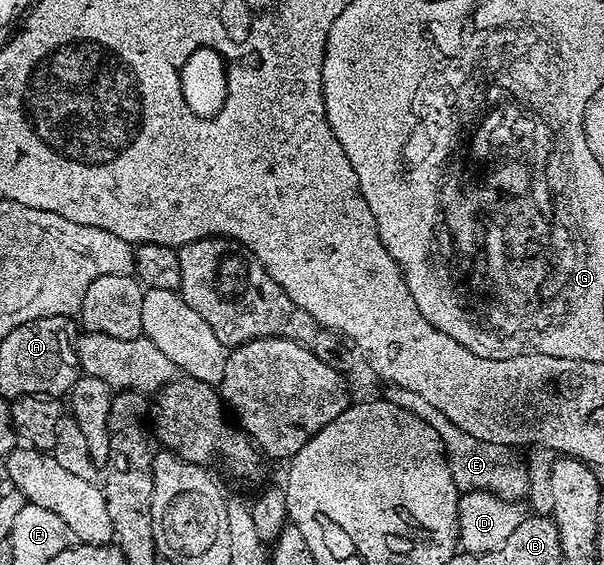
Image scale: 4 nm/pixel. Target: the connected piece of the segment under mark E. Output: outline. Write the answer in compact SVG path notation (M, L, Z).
M430 401L420 403L420 407L416 407L414 417L422 417L422 421L426 421L426 425L430 425L430 429L434 429L434 433L438 433L448 456L448 468L459 491L462 493L488 491L503 500L522 500L521 498L528 491L528 467L516 456L519 454L513 448L500 441L491 439L478 441L478 437L470 437L470 433L458 429L458 425L454 425L454 421L450 421L450 417L446 417L446 413L434 409L434 405L430 405Z

